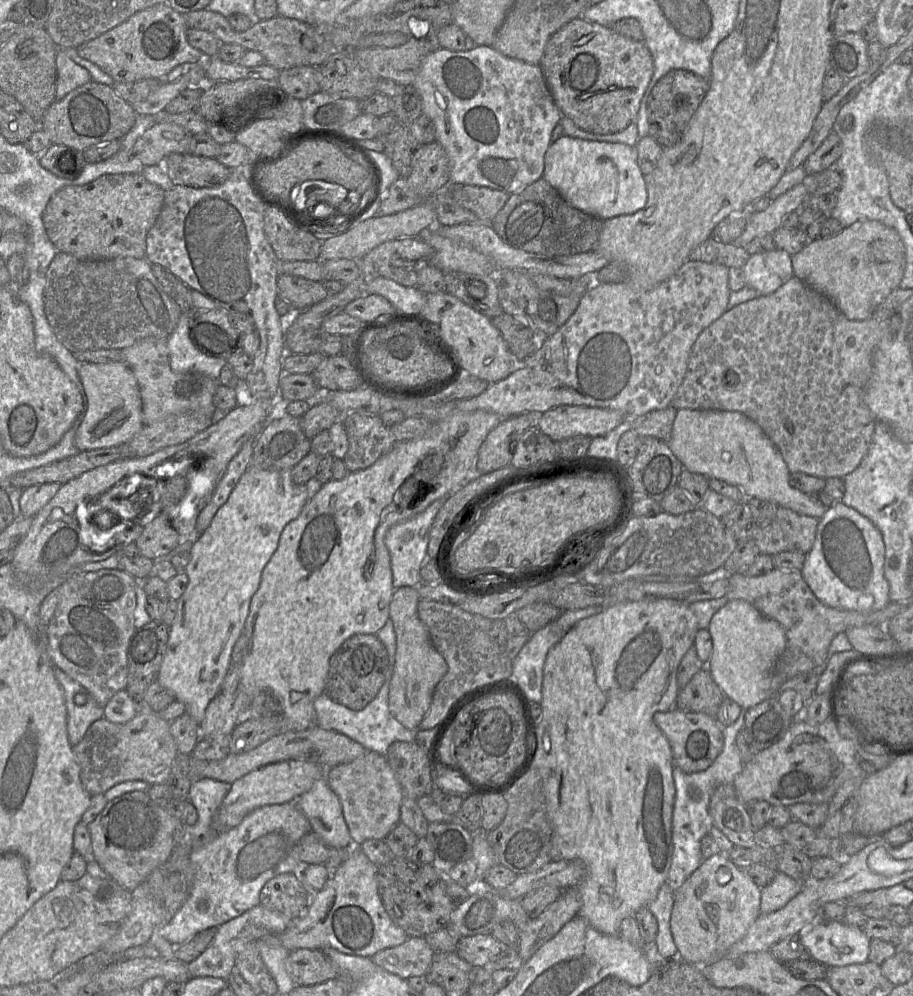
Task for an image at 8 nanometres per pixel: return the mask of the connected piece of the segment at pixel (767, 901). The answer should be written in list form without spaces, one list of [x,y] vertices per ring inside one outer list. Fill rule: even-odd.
[[[777,872],[773,880],[761,889],[761,914],[768,914],[784,907],[802,889],[804,883]]]

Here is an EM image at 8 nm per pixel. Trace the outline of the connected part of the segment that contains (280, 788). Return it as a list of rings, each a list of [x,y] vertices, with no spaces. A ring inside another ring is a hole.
[[[287,760],[278,763],[266,765],[257,770],[254,770],[244,777],[238,779],[231,784],[231,789],[224,797],[218,811],[213,817],[212,830],[218,834],[226,832],[238,826],[243,819],[257,808],[267,805],[279,805],[284,803],[296,803],[296,800],[309,791],[315,781],[325,776],[326,768],[323,768],[317,763],[303,760]]]

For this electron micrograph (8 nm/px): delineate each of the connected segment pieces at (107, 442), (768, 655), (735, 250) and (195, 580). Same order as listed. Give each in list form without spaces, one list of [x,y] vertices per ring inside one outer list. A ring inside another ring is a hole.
[[[81,363],[79,378],[87,398],[87,408],[75,434],[80,452],[125,444],[143,428],[139,386],[125,363]]]
[[[741,599],[729,600],[723,607],[721,607],[711,618],[708,631],[711,635],[712,639],[712,653],[711,656],[706,663],[706,669],[711,674],[712,678],[719,686],[721,691],[724,693],[725,697],[728,697],[735,701],[741,708],[748,709],[751,708],[762,701],[768,699],[771,696],[776,696],[772,691],[772,679],[774,674],[774,668],[778,658],[784,652],[786,647],[786,635],[783,627],[775,620],[767,618],[763,614],[761,614],[754,606]]]
[[[709,238],[691,251],[688,260],[743,269],[750,256],[743,246],[724,244]]]
[[[249,467],[239,479],[227,501],[219,508],[213,517],[209,527],[198,536],[190,549],[190,560],[184,570],[188,577],[188,585],[182,596],[177,600],[176,616],[169,628],[169,639],[156,681],[167,689],[174,696],[175,700],[185,705],[186,713],[188,713],[198,725],[203,721],[209,703],[221,692],[222,683],[231,665],[233,647],[244,629],[249,614],[251,598],[259,588],[263,569],[275,553],[283,529],[289,522],[300,515],[307,501],[308,494],[306,485],[297,484],[292,480],[291,469],[264,470]]]

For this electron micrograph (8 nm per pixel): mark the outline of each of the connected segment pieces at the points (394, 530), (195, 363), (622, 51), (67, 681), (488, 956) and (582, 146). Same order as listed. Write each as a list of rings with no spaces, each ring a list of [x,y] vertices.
[[[439,498],[432,502],[423,512],[414,517],[392,526],[384,539],[391,559],[393,586],[417,587],[422,583],[421,568],[427,560],[427,548],[430,539],[430,530],[438,511],[444,505],[446,498]]]
[[[182,313],[179,322],[167,339],[169,364],[176,373],[199,373],[218,379],[227,364],[223,358],[212,357],[198,350],[189,336],[188,313]]]
[[[582,17],[571,20],[550,37],[540,67],[562,116],[580,129],[598,135],[620,132],[635,121],[654,73],[653,57],[643,41],[631,40],[615,32],[611,26],[593,23]]]
[[[55,667],[54,674],[64,692],[67,708],[67,733],[73,747],[80,743],[93,722],[104,717],[104,707],[99,705],[83,686],[71,679],[60,668]]]
[[[491,934],[458,939],[455,953],[474,969],[487,967],[504,951],[504,946]]]
[[[562,136],[545,153],[542,177],[571,206],[603,221],[634,214],[647,203],[646,182],[638,165],[636,147],[626,144]]]

